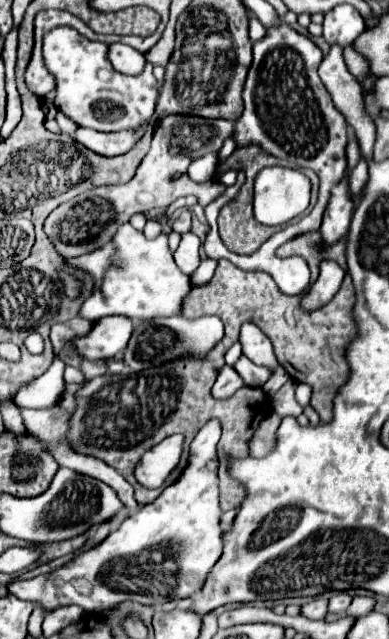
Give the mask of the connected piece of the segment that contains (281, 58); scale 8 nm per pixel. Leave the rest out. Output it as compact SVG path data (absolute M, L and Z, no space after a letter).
M282 24L278 28L266 28L268 36L260 42L254 42L254 60L248 70L248 78L244 84L244 112L236 120L234 136L238 146L248 146L248 144L260 144L270 152L272 156L278 156L282 160L290 160L292 164L298 164L302 168L310 168L318 174L320 178L320 202L312 208L308 216L304 216L300 222L282 228L258 252L250 256L238 256L230 252L224 242L218 236L216 230L216 218L222 210L224 204L234 200L238 190L246 181L245 174L238 172L236 184L230 186L220 198L216 198L212 204L206 206L206 220L210 224L210 232L204 240L204 252L212 260L230 260L242 270L264 270L271 275L278 288L284 294L300 294L310 286L310 270L306 262L300 258L288 258L281 263L280 258L276 258L276 248L282 246L286 240L292 240L296 234L318 230L322 222L322 212L328 204L330 190L334 184L346 174L346 144L348 144L348 124L342 120L342 114L334 108L330 94L326 92L320 76L318 76L318 66L322 62L322 52L320 48L306 36L298 34L292 30L288 24Z

